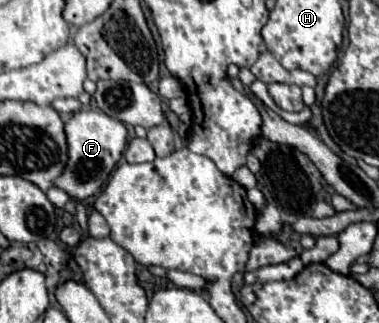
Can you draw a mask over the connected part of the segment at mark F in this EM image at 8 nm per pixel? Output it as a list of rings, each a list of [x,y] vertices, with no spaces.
[[[77,111],[69,117],[65,123],[67,133],[67,145],[69,145],[69,163],[59,179],[55,179],[55,187],[67,191],[77,201],[85,201],[91,195],[99,193],[105,181],[109,179],[109,173],[121,159],[121,153],[127,147],[127,127],[111,119],[109,115],[101,111]]]

